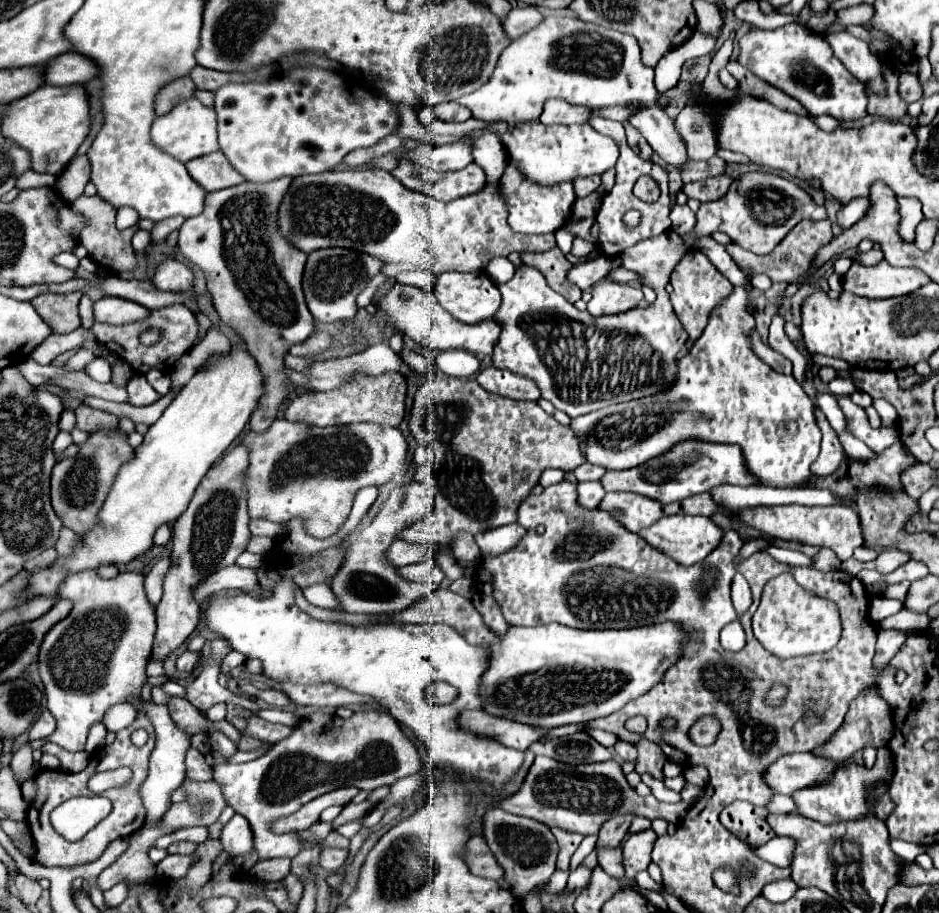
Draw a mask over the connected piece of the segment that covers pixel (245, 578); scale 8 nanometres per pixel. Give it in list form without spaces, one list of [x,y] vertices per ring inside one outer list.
[[[240,566],[220,568],[218,572],[210,574],[208,578],[204,578],[204,582],[198,584],[198,588],[196,588],[196,592],[194,592],[194,600],[196,600],[196,602],[204,602],[204,600],[208,600],[212,594],[222,592],[222,590],[232,590],[232,588],[246,590],[246,592],[250,592],[252,596],[260,598],[260,594],[256,592],[256,588],[258,588],[256,570],[252,570],[252,568],[240,568]]]

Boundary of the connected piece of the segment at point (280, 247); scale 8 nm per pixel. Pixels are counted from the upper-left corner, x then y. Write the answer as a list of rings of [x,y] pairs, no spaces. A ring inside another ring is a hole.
[[[286,176],[264,184],[242,182],[210,192],[204,212],[196,218],[188,218],[178,236],[182,256],[206,274],[208,292],[212,294],[220,320],[238,332],[250,348],[250,354],[258,360],[266,380],[266,392],[250,418],[254,432],[268,430],[286,396],[284,354],[292,344],[304,342],[314,330],[314,320],[302,294],[302,272],[308,254],[294,248],[276,224],[278,206],[290,182],[292,178]]]

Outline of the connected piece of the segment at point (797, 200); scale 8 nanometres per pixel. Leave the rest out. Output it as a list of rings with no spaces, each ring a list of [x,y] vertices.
[[[756,170],[740,174],[740,178],[730,184],[724,198],[700,204],[700,210],[696,212],[696,234],[704,236],[720,230],[744,250],[754,254],[768,254],[804,218],[822,220],[826,218],[826,210],[824,206],[818,206],[798,184],[776,174]]]

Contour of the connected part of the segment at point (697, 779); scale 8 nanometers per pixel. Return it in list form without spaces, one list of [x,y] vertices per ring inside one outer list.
[[[686,766],[684,768],[684,778],[692,784],[698,784],[698,786],[706,786],[708,782],[708,770],[704,766]]]

